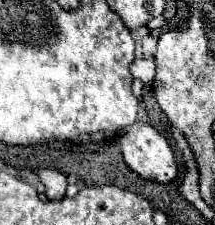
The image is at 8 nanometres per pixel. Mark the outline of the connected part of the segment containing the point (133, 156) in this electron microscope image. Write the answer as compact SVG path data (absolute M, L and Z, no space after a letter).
M135 122L121 130L121 152L131 170L145 180L169 184L177 178L175 154L167 138L153 126Z

